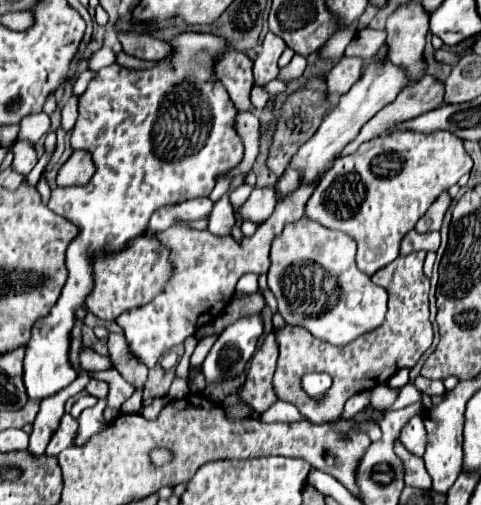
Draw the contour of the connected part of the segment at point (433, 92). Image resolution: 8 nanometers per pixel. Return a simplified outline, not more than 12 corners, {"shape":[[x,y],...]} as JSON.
{"shape":[[432,76],[406,86],[362,126],[338,154],[354,154],[362,142],[382,136],[442,104],[442,82]]}

